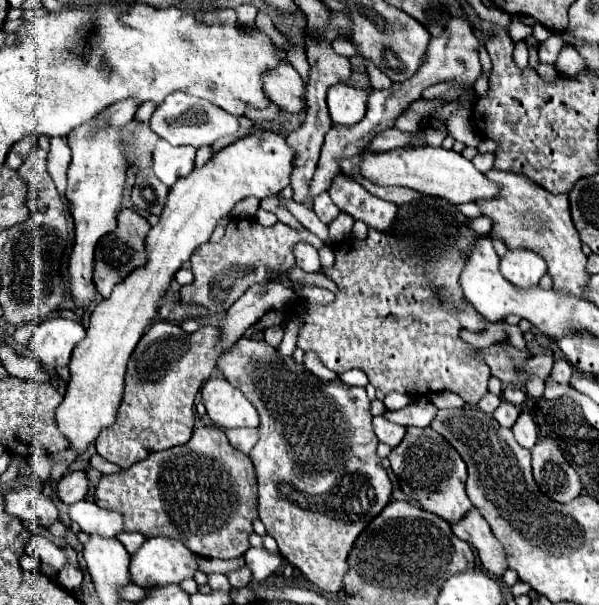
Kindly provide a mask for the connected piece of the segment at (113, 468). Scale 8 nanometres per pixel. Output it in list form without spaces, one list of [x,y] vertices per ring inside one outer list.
[[[95,453],[91,457],[90,465],[93,468],[100,471],[102,474],[111,474],[111,473],[116,473],[122,470],[119,466],[108,462],[107,460],[102,458],[100,455],[98,455],[97,453]]]

